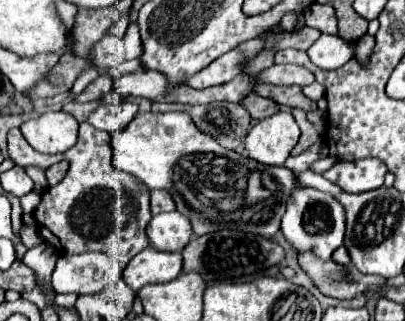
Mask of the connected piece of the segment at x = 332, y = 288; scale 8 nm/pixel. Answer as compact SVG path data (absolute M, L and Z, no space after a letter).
M300 252L298 258L300 266L316 282L320 292L332 298L354 298L364 294L366 290L380 290L384 284L384 278L364 276L352 264L340 266L332 260L324 262L314 254L304 252Z

